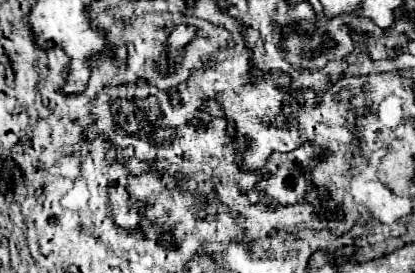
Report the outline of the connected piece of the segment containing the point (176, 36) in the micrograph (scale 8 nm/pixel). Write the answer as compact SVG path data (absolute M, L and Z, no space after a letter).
M181 27L181 29L173 29L173 31L171 31L169 39L165 41L165 43L169 45L169 55L171 55L171 57L177 53L179 47L183 47L183 45L191 39L193 31L195 31L193 27Z

